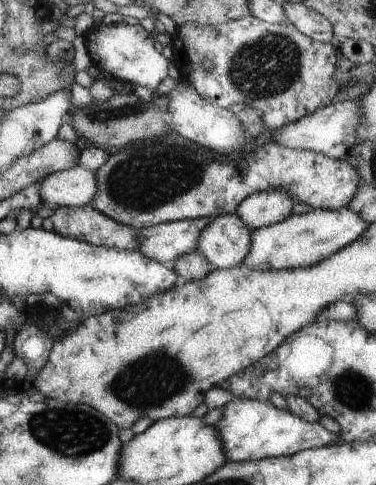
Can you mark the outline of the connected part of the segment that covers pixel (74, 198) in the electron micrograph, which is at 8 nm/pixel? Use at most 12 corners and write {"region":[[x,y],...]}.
{"region":[[80,166],[40,181],[44,207],[81,207],[97,193],[94,171]]}

